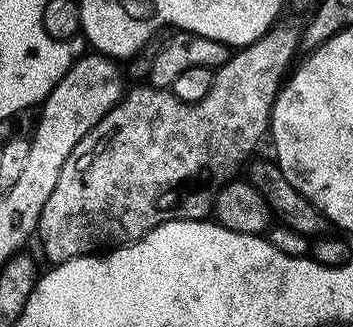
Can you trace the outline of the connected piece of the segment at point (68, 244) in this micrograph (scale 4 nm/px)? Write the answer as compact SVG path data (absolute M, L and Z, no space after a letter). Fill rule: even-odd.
M283 23L273 25L268 33L258 38L254 44L237 48L229 56L228 62L221 69L215 70L210 95L206 95L206 99L202 99L198 103L186 103L182 99L178 99L168 89L157 89L155 87L147 87L148 89L129 88L121 97L119 103L80 140L78 147L74 147L74 151L70 151L70 159L66 159L66 167L62 167L62 175L58 175L58 183L55 185L50 199L46 199L46 207L42 207L38 226L38 241L40 237L40 245L44 248L45 255L49 257L49 262L52 265L61 265L70 259L99 254L109 247L131 245L133 241L141 241L151 229L157 229L167 221L205 220L213 212L217 193L239 174L236 172L243 167L244 160L246 160L246 165L249 158L253 156L251 153L259 147L260 140L263 137L265 140L270 129L272 108L276 102L276 97L280 94L282 82L289 76L290 70L297 60L296 48L299 50L301 45L302 29L299 24L297 26L283 25Z

